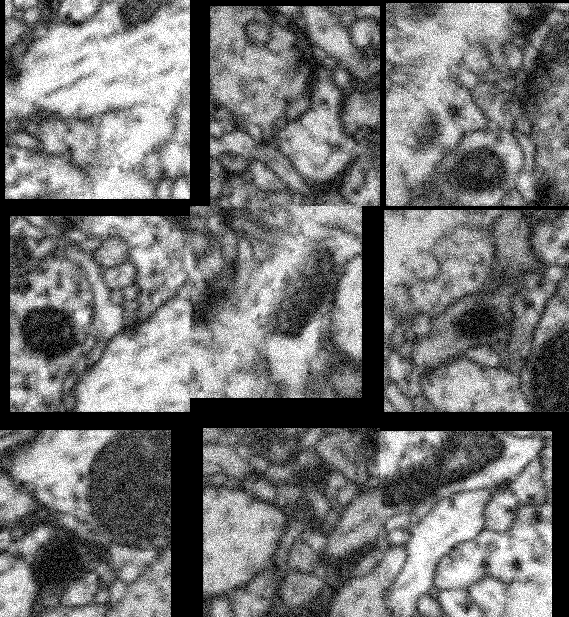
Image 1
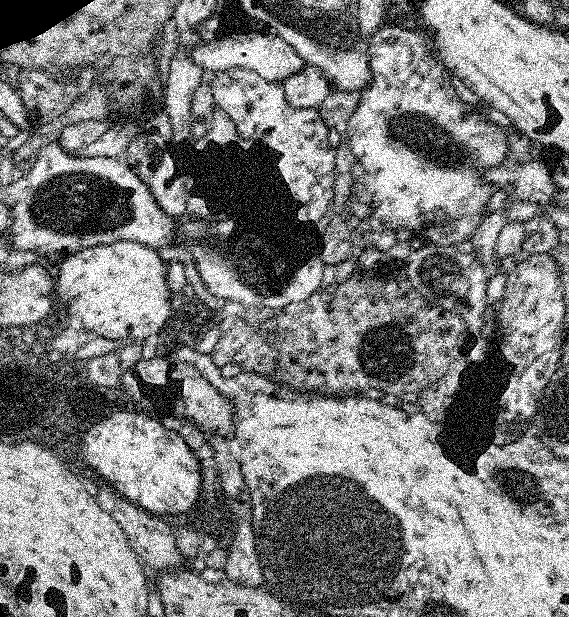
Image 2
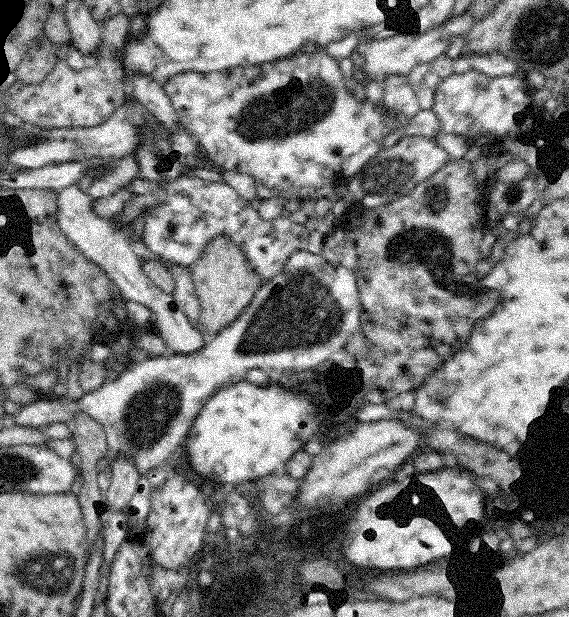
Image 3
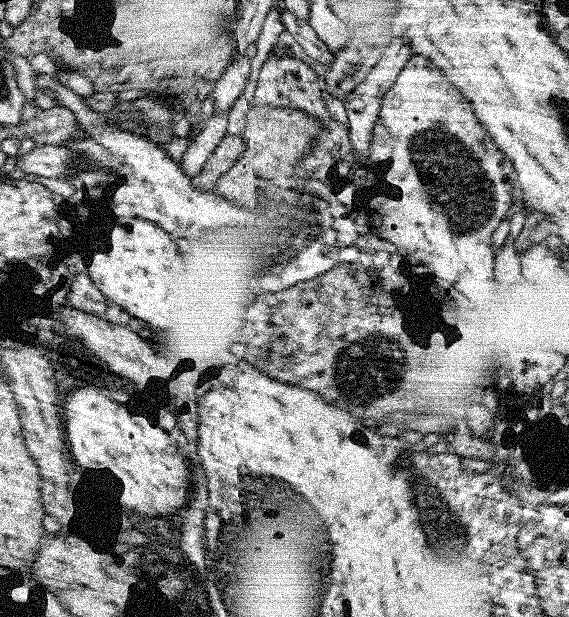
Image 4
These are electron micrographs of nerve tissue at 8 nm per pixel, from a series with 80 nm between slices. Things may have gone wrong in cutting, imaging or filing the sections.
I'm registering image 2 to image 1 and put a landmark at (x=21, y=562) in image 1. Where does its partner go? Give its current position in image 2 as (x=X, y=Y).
(x=189, y=473)

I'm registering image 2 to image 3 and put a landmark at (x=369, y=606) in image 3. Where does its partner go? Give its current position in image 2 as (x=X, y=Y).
(x=72, y=480)

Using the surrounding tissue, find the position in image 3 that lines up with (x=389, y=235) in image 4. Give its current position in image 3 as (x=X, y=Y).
(x=307, y=192)

